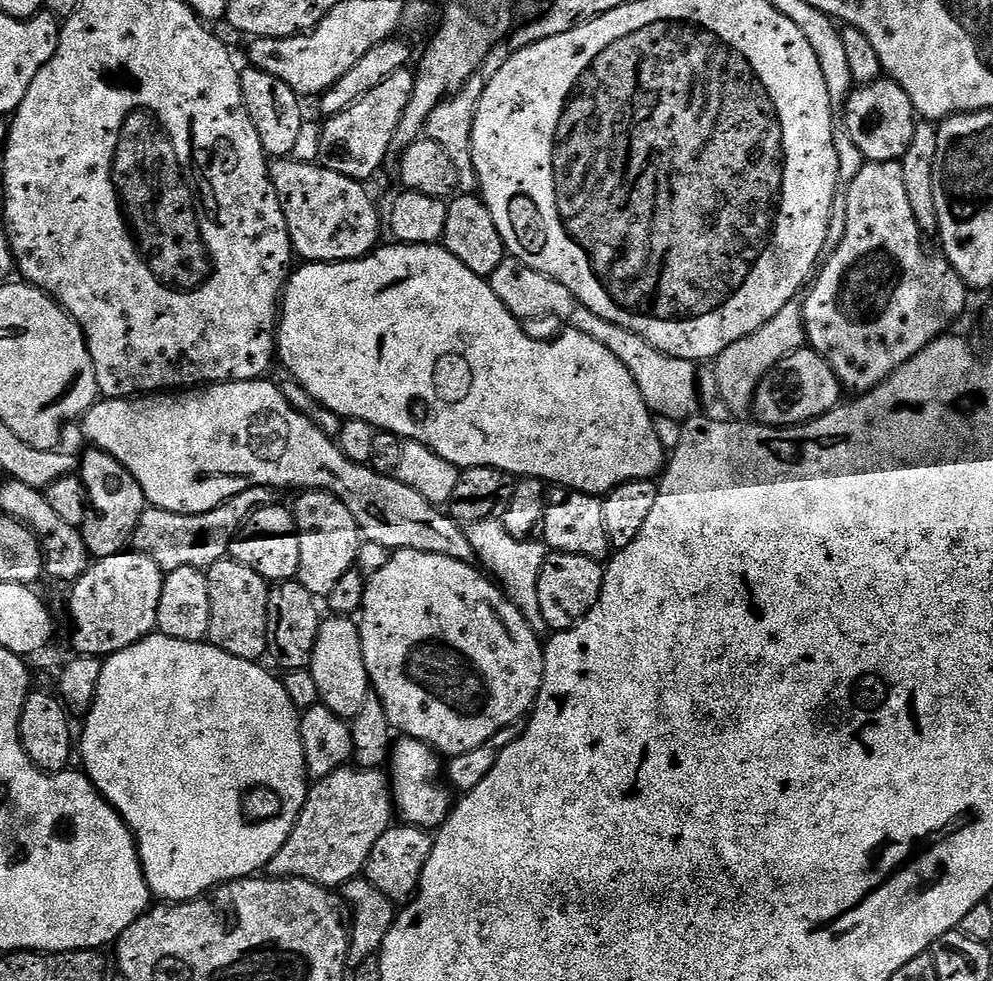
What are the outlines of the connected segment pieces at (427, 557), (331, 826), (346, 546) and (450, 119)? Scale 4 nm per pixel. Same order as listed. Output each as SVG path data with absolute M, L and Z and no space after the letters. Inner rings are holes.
M395 550L386 566L369 575L364 586L358 623L362 638L362 658L366 662L371 691L382 702L382 706L386 706L386 718L390 718L393 729L400 736L409 736L426 742L448 758L461 756L470 750L478 750L478 746L490 742L490 738L494 738L498 730L523 721L531 713L536 695L544 684L544 650L541 637L529 626L524 615L512 605L507 595L491 582L493 583L479 567L463 564L461 560L418 550Z
M355 766L339 768L334 774L315 781L309 787L308 797L302 806L300 817L296 819L288 843L284 844L279 854L268 863L267 875L272 878L299 876L302 880L325 886L342 886L348 880L357 879L370 858L370 850L374 850L374 842L378 842L378 838L382 838L384 831L393 823L392 816L394 820L390 780L381 769ZM295 844L304 844L304 864L300 860L292 864L292 847Z
M304 490L297 496L300 497L294 503L294 515L300 555L298 579L302 586L306 586L306 590L310 590L312 596L326 598L330 590L334 590L334 585L342 582L344 575L357 567L362 533L358 522L354 522L354 514L346 510L346 502L334 494Z
M500 42L492 46L490 54L483 60L483 66L468 79L467 83L455 95L443 100L434 108L427 119L425 135L427 139L435 140L453 163L456 174L457 191L461 195L475 195L479 191L477 172L474 170L472 152L473 119L476 116L477 104L486 90L490 79L498 74L499 70L509 60L512 50L507 44ZM505 44L505 45L504 45Z

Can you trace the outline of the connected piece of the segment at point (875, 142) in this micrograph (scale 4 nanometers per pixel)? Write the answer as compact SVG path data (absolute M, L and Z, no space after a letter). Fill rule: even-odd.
M881 78L873 84L862 84L853 87L848 99L842 105L844 111L843 131L847 132L850 142L858 146L865 161L897 162L904 159L910 142L914 139L914 130L918 123L918 113L910 102L910 94L902 90L893 80Z

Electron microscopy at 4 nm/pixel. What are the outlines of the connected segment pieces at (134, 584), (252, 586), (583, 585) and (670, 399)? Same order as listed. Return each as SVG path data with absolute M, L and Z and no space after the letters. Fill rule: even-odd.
M135 550L89 563L86 574L71 585L72 597L68 600L75 651L81 656L107 658L153 635L165 575L154 558Z
M225 558L214 562L206 570L210 582L210 630L208 640L218 650L226 650L226 654L234 654L234 658L263 661L268 651L268 589L269 581L262 578L250 566L242 566L242 562Z
M552 552L542 566L542 574L538 574L538 606L542 610L542 618L548 623L552 632L564 632L574 627L584 619L584 615L596 605L602 594L604 585L604 568L601 561L591 560L582 554L566 554L565 552Z
M583 306L574 310L570 324L575 331L594 338L594 342L602 342L602 346L606 346L606 350L610 350L610 354L614 354L614 358L618 358L618 362L622 362L626 370L630 370L649 412L677 422L697 415L700 392L696 389L697 365L693 361L667 356L665 352L659 352L654 346L638 338L638 334L622 326L614 326L614 322L606 322L606 318L598 318L598 314Z

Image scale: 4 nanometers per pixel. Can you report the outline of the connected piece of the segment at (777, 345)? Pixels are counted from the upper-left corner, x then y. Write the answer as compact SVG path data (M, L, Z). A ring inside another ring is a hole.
M793 302L782 306L770 322L766 322L754 334L734 342L715 361L716 380L720 383L720 396L724 404L732 412L744 412L753 407L756 398L756 387L765 374L775 368L780 361L785 360L791 352L797 352L805 347L804 310L799 303Z

